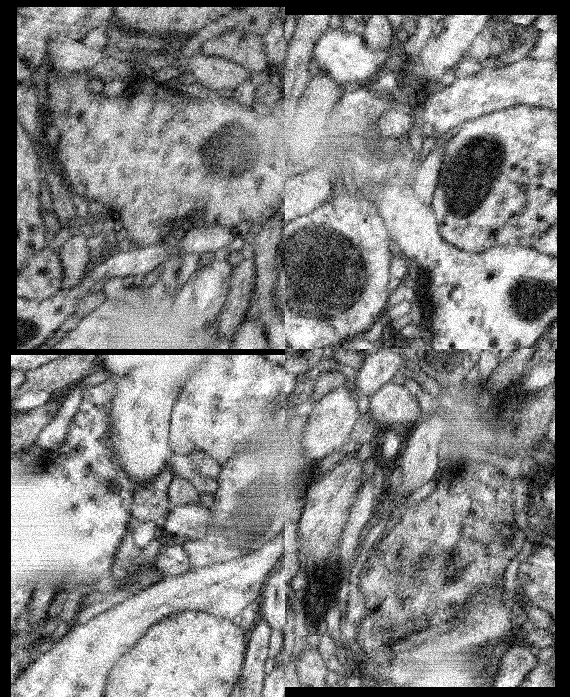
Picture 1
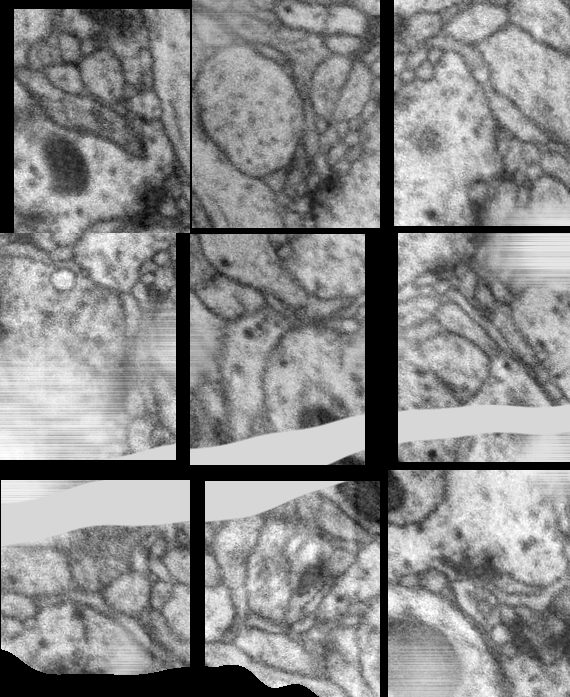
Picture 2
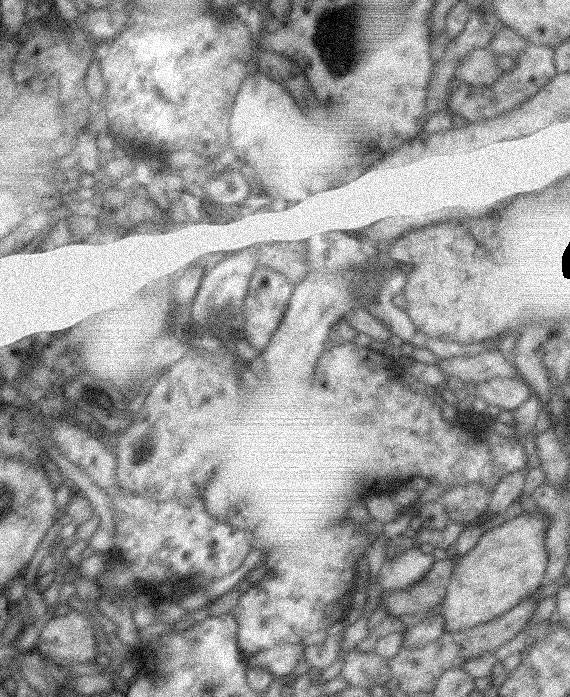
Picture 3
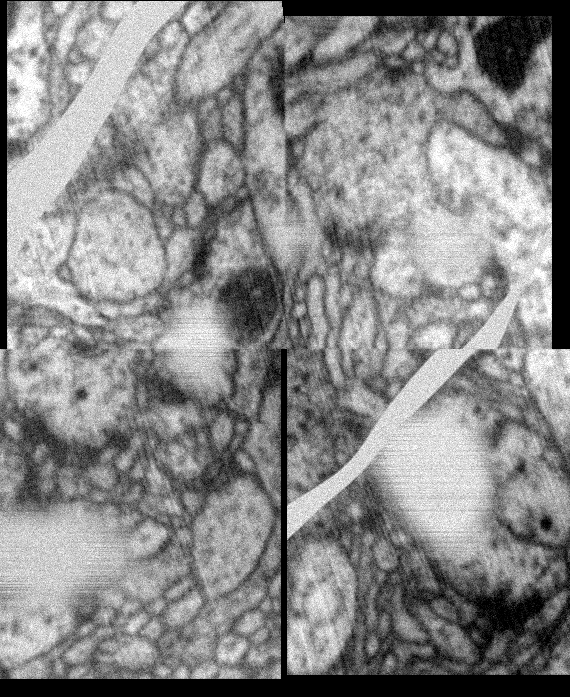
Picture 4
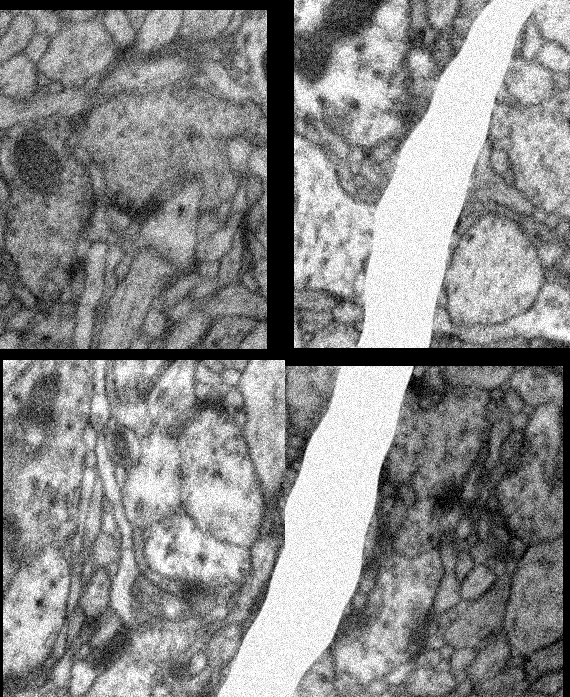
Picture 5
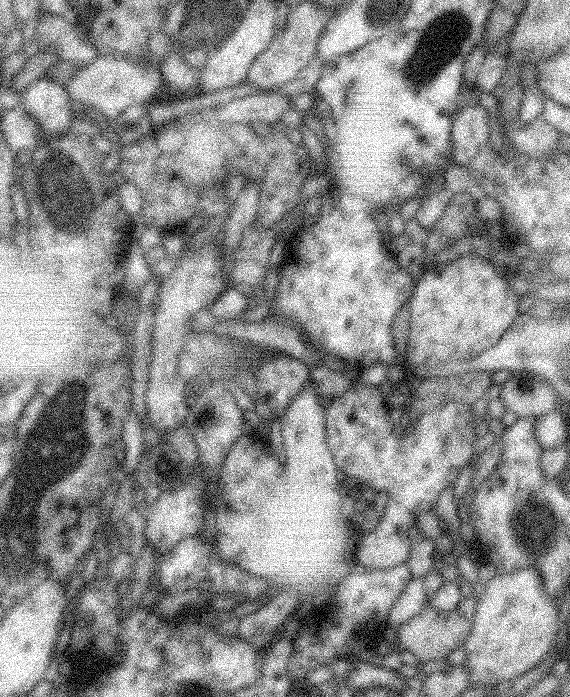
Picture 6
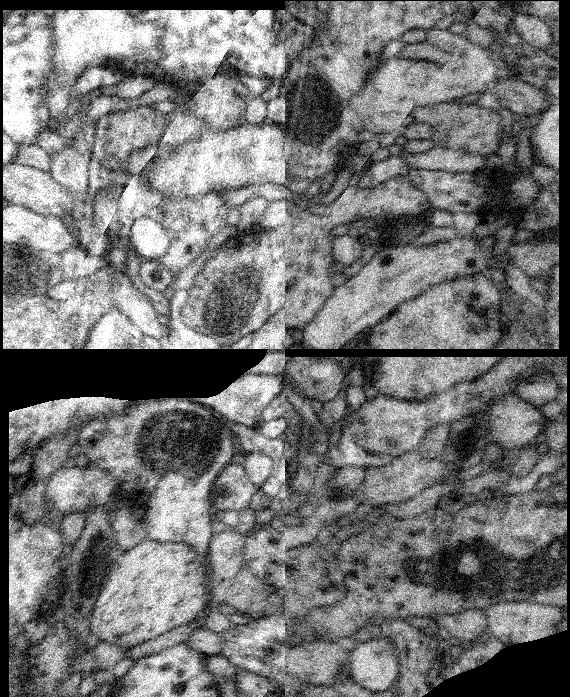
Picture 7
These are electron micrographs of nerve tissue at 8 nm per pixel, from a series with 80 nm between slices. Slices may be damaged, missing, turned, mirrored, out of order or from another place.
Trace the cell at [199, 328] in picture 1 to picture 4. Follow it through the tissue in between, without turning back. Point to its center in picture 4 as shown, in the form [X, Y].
[150, 536]

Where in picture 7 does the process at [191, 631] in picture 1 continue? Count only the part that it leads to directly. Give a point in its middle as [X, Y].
[146, 595]

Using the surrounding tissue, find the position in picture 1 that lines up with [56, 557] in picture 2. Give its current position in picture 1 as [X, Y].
[288, 577]

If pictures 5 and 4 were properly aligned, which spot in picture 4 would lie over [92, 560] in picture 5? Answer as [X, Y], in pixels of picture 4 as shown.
[375, 567]

